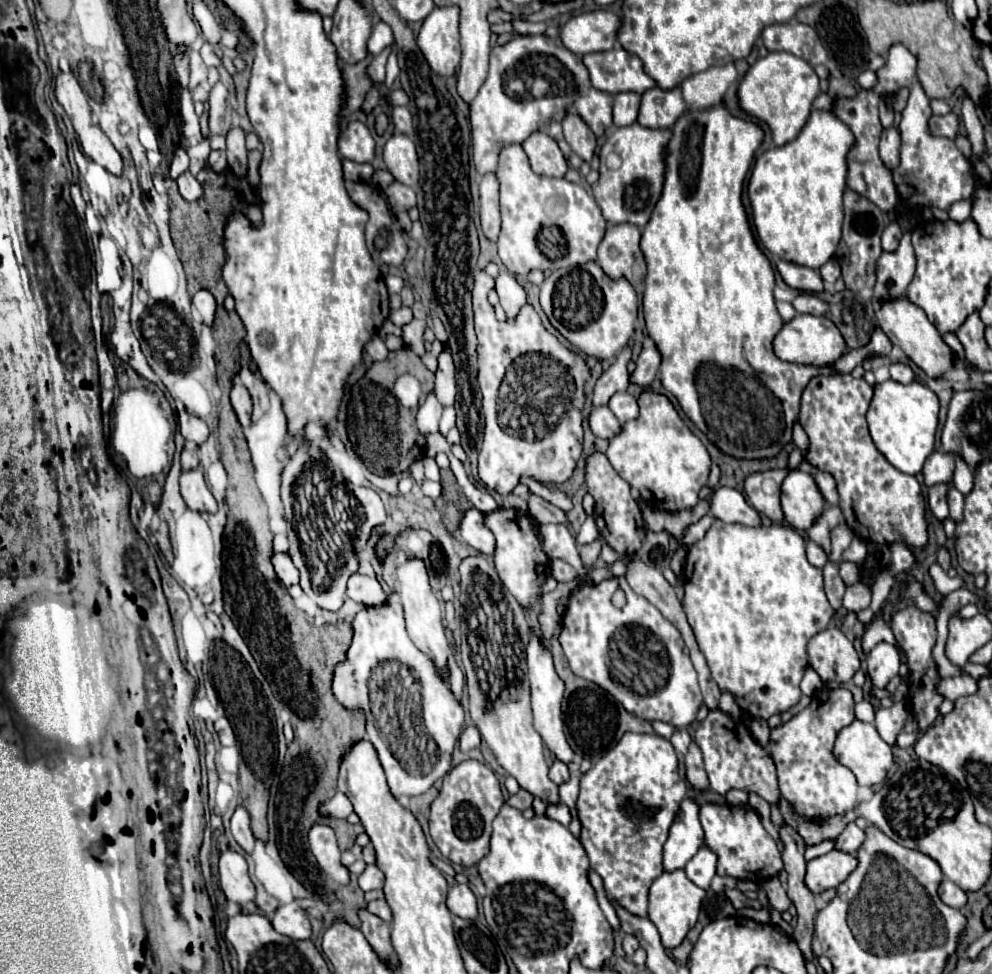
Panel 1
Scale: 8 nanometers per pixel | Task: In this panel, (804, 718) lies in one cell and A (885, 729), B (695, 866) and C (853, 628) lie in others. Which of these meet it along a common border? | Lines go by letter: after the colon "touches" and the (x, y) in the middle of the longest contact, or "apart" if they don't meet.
A: apart
B: apart
C: apart

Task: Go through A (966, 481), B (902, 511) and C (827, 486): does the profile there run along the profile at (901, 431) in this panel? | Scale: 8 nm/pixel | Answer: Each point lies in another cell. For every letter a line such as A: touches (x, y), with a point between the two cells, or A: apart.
A: apart
B: touches (875, 444)
C: apart

